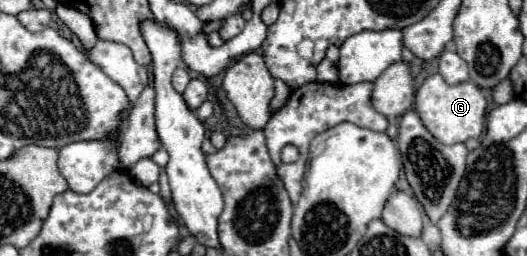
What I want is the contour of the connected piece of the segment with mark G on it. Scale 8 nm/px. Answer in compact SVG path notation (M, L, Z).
M434 73L416 91L414 107L416 107L424 127L444 145L464 143L472 137L480 137L482 131L484 131L486 99L482 95L482 89L472 81L464 81L464 83L458 83L458 85L448 85L438 73Z

